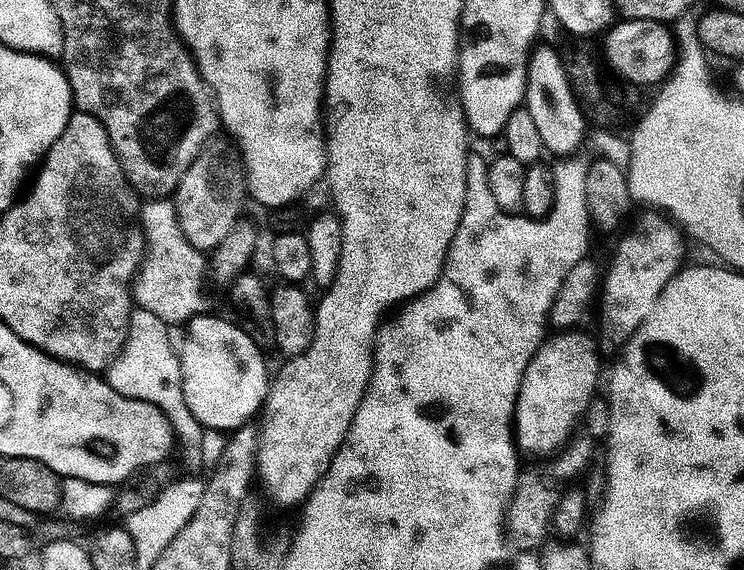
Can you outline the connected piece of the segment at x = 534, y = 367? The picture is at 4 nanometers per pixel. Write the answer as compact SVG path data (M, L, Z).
M580 330L561 331L552 340L545 339L536 357L533 358L520 387L520 397L516 403L514 421L514 439L521 453L529 452L532 456L548 456L559 453L567 445L577 431L576 420L580 420L588 412L592 399L596 396L596 387L600 384L601 349L597 341L583 336Z

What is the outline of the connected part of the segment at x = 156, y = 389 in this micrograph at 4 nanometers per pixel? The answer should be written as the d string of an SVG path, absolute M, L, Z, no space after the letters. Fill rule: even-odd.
M133 311L128 341L122 354L108 368L106 379L111 388L118 390L118 394L158 406L171 422L179 447L186 450L187 464L196 468L202 462L200 450L206 430L186 405L180 354L177 345L172 345L172 332L173 329L155 314Z

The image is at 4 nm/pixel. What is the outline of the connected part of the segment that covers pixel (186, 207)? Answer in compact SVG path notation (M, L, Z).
M213 139L201 152L200 156L191 164L190 170L186 172L180 183L180 187L174 193L174 203L178 222L182 226L182 234L186 234L186 242L194 246L199 252L211 254L218 246L222 246L225 238L229 237L237 223L242 219L240 211L244 208L244 200L248 196L248 185L246 183L247 173L244 170L243 157L236 146L227 139Z

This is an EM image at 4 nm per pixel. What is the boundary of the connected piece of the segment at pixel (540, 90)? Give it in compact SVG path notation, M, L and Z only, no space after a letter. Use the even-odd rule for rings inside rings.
M537 47L528 58L528 81L523 107L534 118L535 126L542 134L542 142L556 158L571 157L584 138L586 117L576 100L572 83L568 77L565 57L560 57L552 48Z

